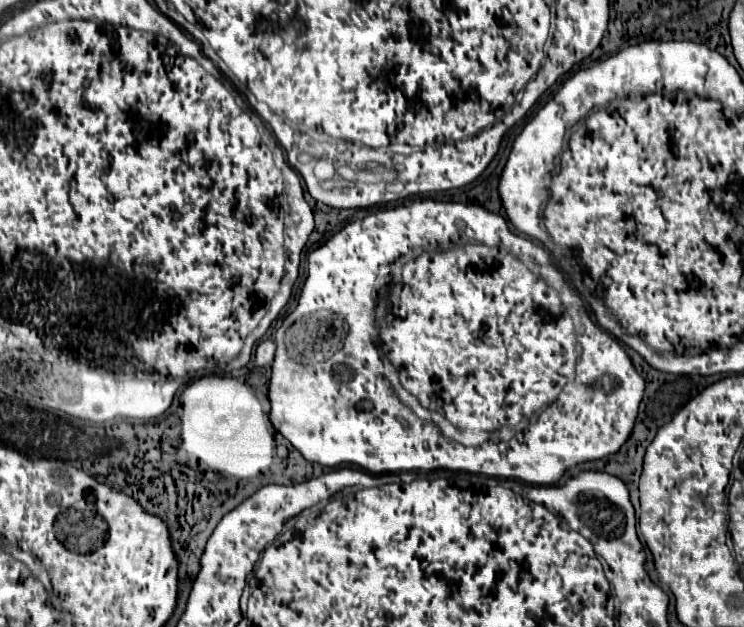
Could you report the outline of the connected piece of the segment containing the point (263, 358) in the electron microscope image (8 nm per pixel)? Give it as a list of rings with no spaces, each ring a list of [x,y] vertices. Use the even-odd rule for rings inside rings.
[[[261,341],[257,345],[257,351],[255,351],[255,363],[259,367],[267,367],[273,363],[273,355],[275,355],[275,343],[273,341]]]

